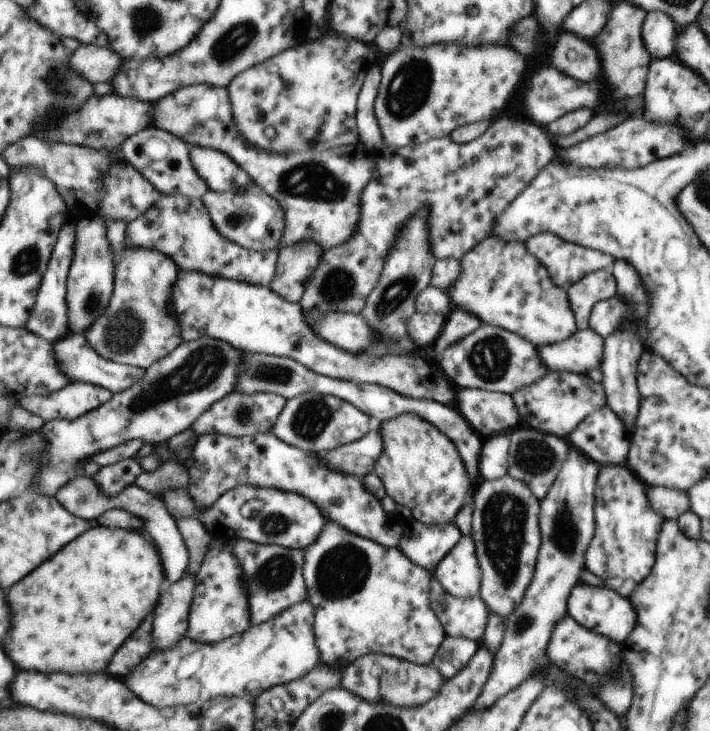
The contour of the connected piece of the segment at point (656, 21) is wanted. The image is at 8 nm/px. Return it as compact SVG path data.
M662 11L647 12L642 26L642 40L652 59L674 54L678 30L671 14Z

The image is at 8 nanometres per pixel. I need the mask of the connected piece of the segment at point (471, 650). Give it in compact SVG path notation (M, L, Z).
M447 636L440 644L431 665L444 678L452 678L472 660L480 645L481 643L472 639Z

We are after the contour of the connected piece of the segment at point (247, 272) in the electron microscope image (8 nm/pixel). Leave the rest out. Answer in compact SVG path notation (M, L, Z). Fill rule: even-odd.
M164 195L146 214L126 226L128 246L153 248L169 256L179 268L200 270L228 280L247 282L258 286L270 286L276 274L278 250L268 252L249 251L239 244L224 238L212 224L208 209L201 199L180 195Z

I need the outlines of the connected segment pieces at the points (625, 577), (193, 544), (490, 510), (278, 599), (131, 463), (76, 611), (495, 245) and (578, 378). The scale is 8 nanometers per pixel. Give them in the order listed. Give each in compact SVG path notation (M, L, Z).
M624 464L600 466L596 476L596 490L594 490L594 538L590 541L585 552L585 568L593 575L602 578L608 590L622 594L629 598L632 590L652 572L655 563L655 548L662 523L665 519L654 510L648 500L648 487L638 479L629 467Z
M190 516L190 518L180 518L176 522L190 557L188 570L184 573L195 575L213 538L209 532L206 532L205 526L202 526L202 522L198 518Z
M504 475L496 480L481 480L474 488L472 506L470 535L482 570L479 595L489 612L500 614L500 618L506 621L532 582L541 545L540 503L527 484Z
M238 535L227 541L230 541L232 554L236 556L242 568L252 625L262 624L289 606L307 600L306 583L303 577L305 550L289 549L274 544L258 544L248 539L241 539Z
M132 457L100 467L93 476L93 479L94 482L96 482L96 486L98 486L108 498L114 498L116 494L120 494L124 488L132 486L142 472L145 471L142 466L140 466L140 462Z
M90 528L88 532L84 532L82 536L78 536L64 546L56 556L52 556L50 560L46 560L42 566L38 566L34 572L28 574L28 578L24 578L24 582L20 582L20 586L12 586L12 590L8 592L8 604L12 606L12 622L16 622L16 626L12 626L12 638L6 642L10 648L8 656L24 670L36 670L36 672L44 672L44 674L52 674L52 672L66 672L66 674L92 674L92 672L104 672L108 668L110 658L114 656L114 652L128 640L128 636L140 626L140 622L154 610L158 596L160 596L160 584L164 580L164 568L160 562L160 556L154 548L154 544L142 536L136 530L118 530L118 528Z
M486 238L462 258L458 282L448 288L452 308L474 314L484 325L519 334L534 346L564 342L578 330L567 291L554 286L546 266L520 240Z
M550 371L532 386L524 386L524 390L516 390L512 396L521 425L565 440L584 418L607 405L607 396L602 383L595 382L588 375L568 371Z

